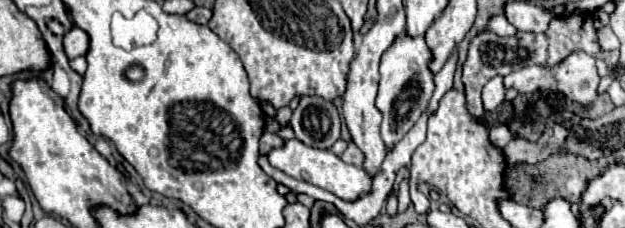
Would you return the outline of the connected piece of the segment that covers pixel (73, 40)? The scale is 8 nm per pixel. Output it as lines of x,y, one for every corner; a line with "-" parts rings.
73,26
71,32
67,32
63,38
63,46
65,46
69,60
77,58
77,56
85,56
89,50
89,36
79,26

